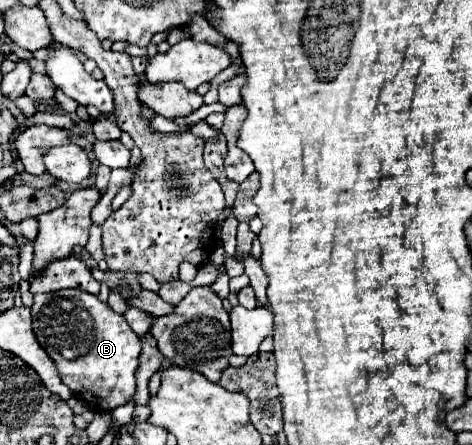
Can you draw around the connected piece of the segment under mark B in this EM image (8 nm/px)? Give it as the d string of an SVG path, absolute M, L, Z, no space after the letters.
M80 289L38 293L30 309L38 343L52 357L60 379L78 399L100 411L112 411L134 397L134 373L142 345L120 313L114 313L108 303Z

